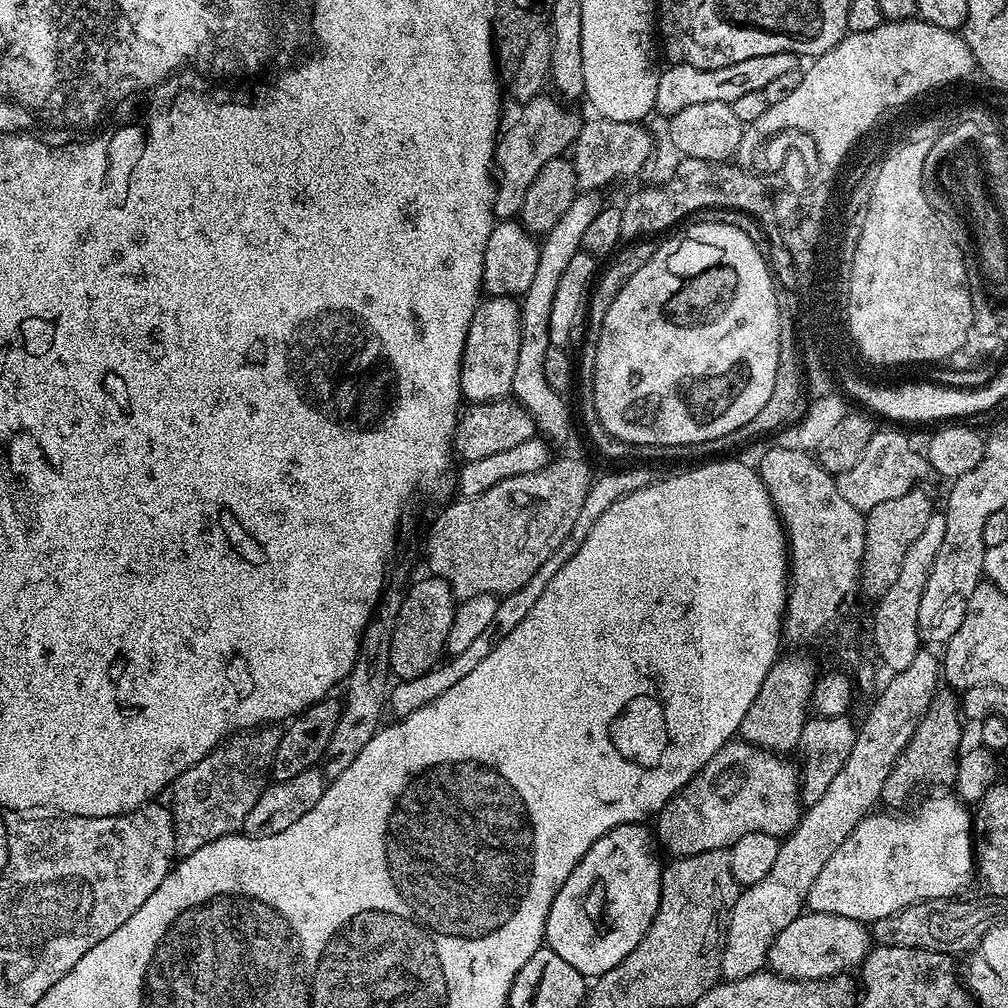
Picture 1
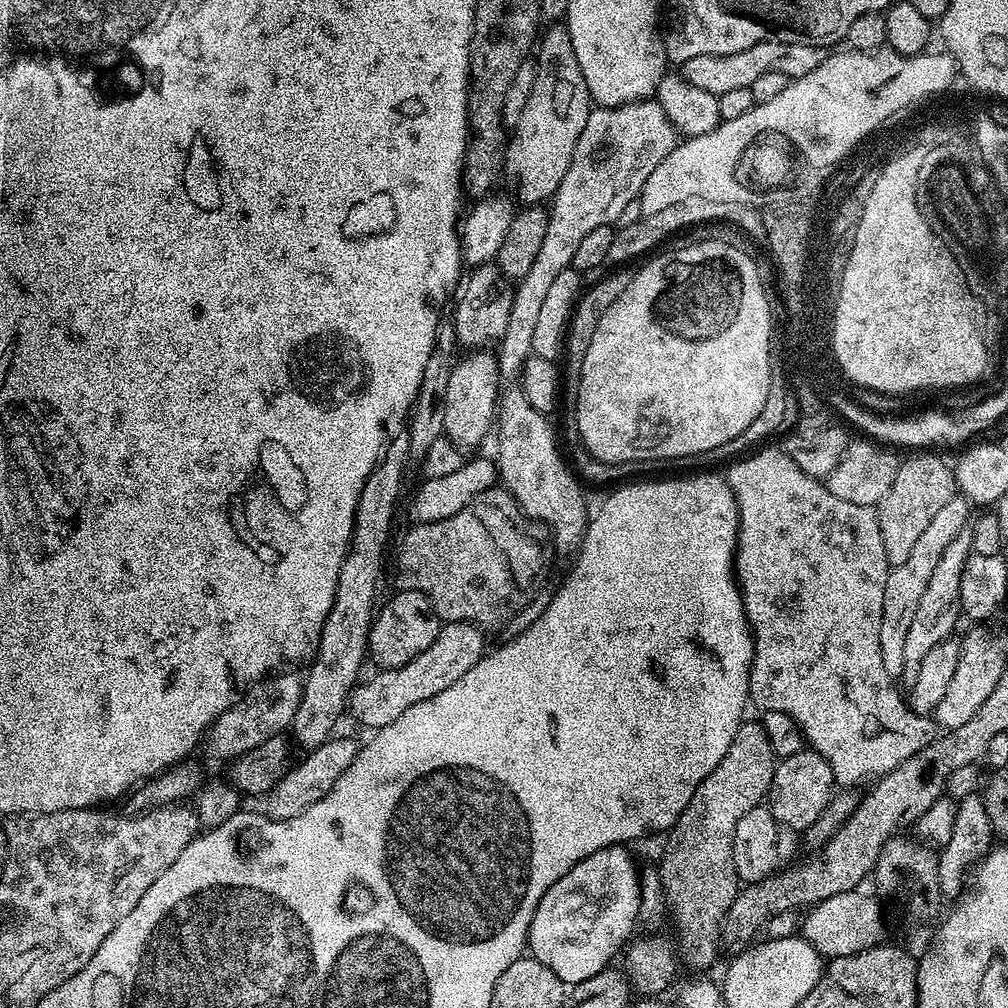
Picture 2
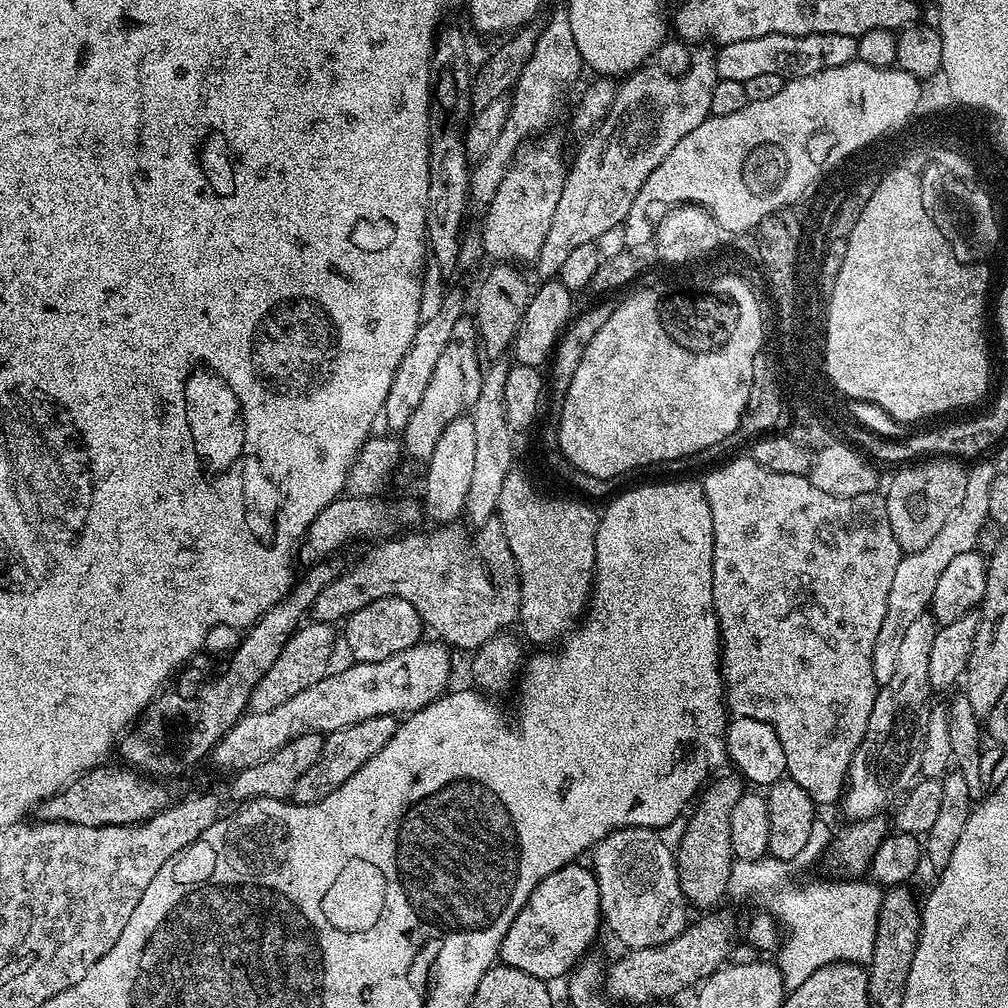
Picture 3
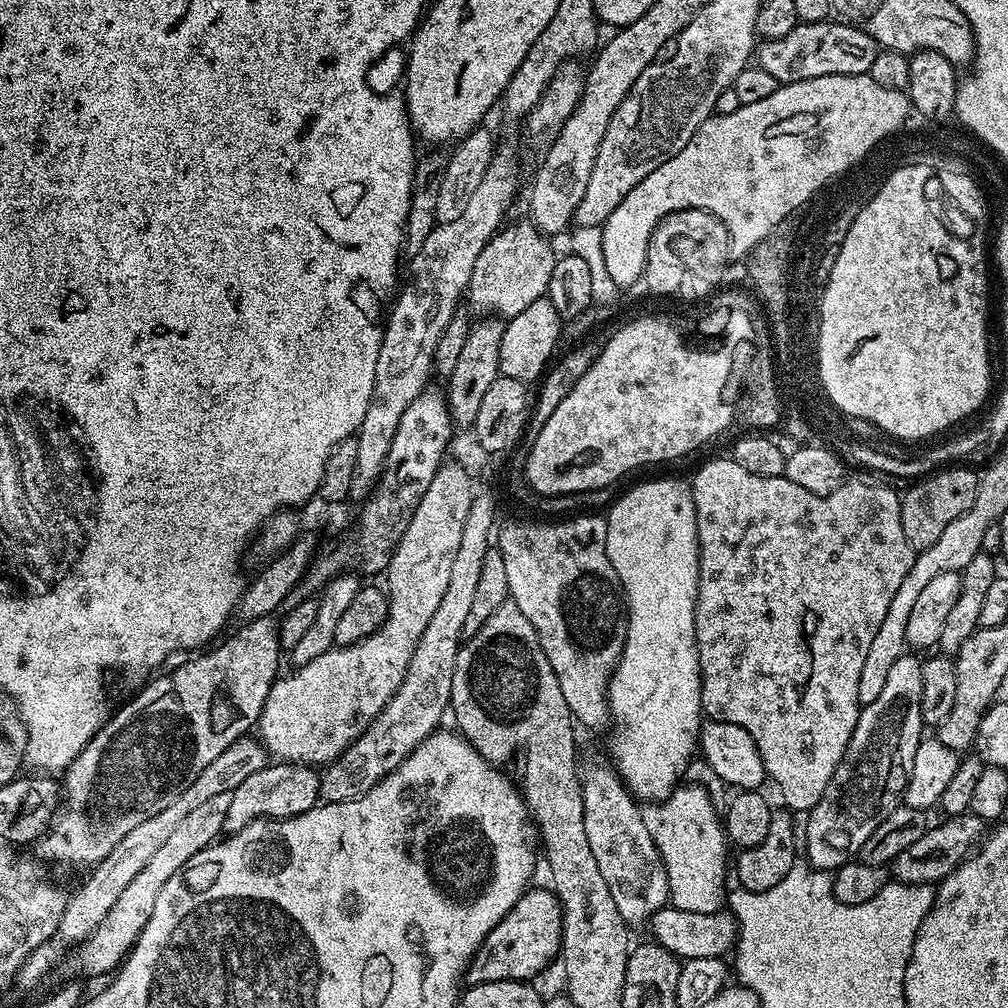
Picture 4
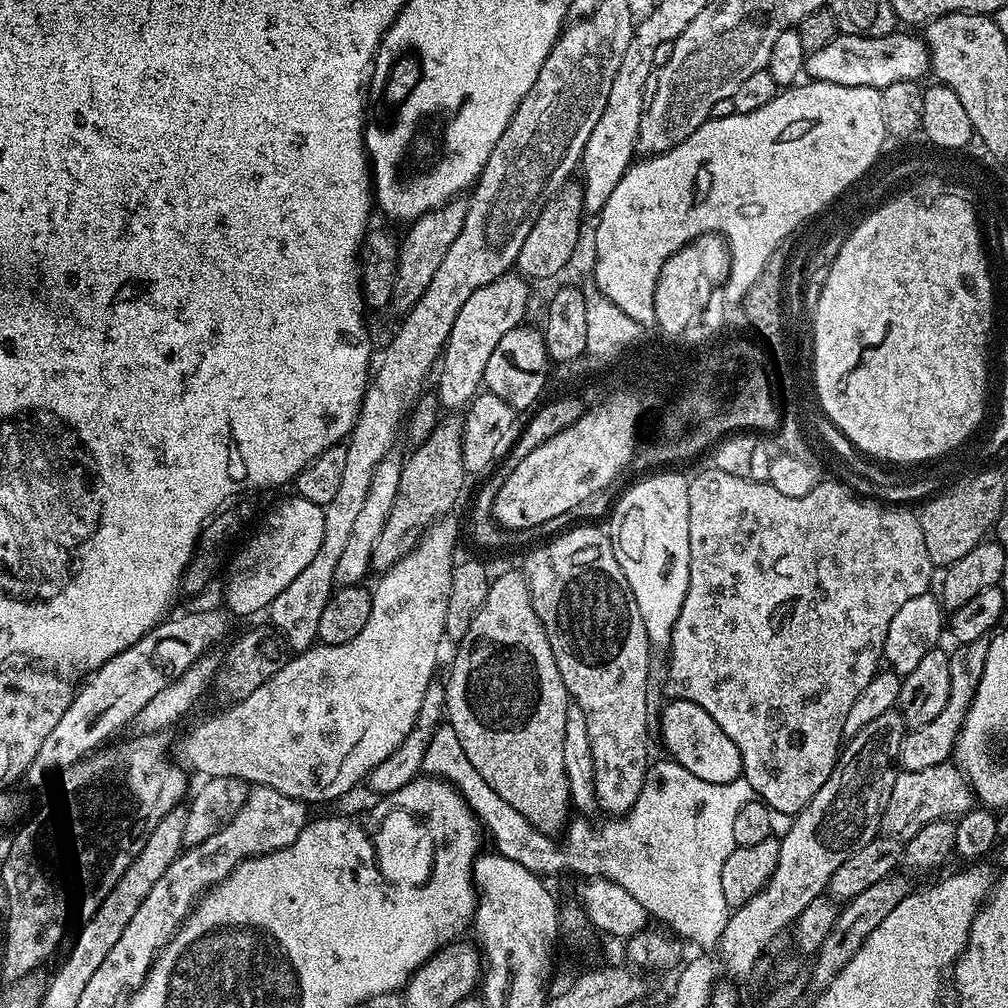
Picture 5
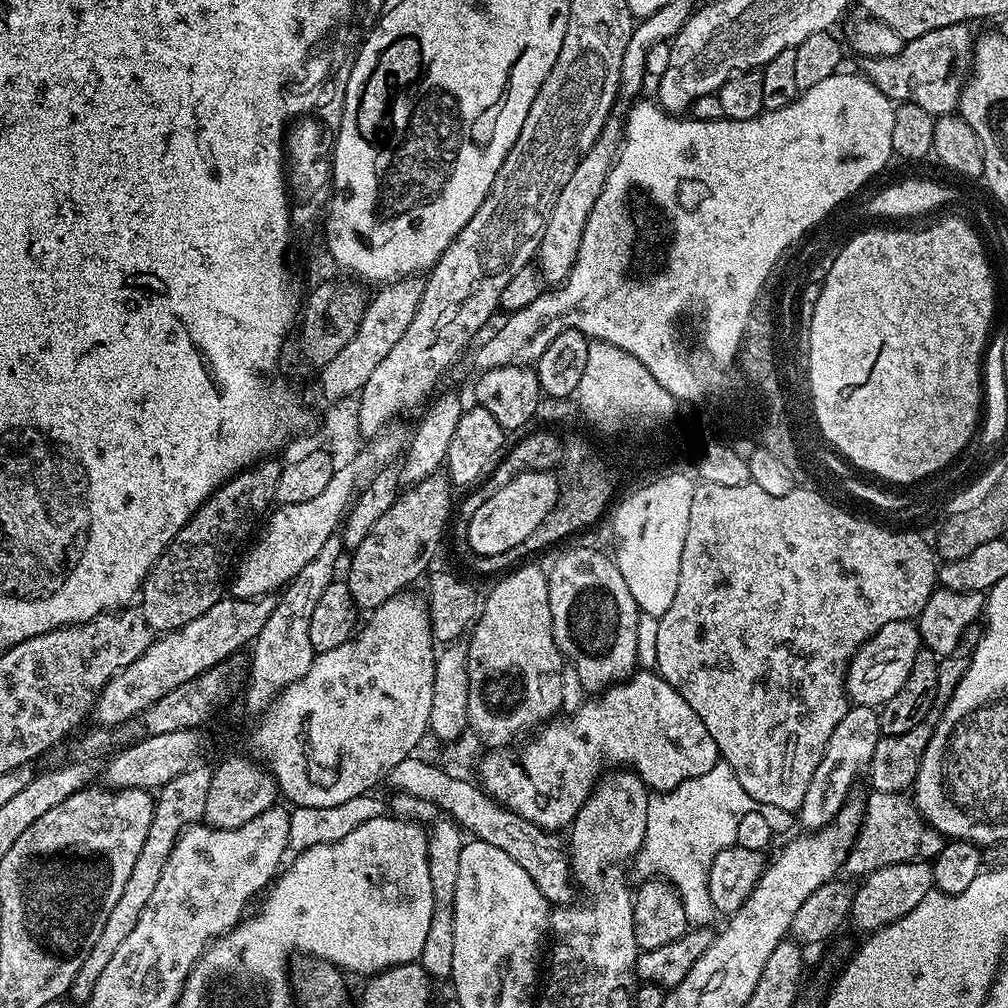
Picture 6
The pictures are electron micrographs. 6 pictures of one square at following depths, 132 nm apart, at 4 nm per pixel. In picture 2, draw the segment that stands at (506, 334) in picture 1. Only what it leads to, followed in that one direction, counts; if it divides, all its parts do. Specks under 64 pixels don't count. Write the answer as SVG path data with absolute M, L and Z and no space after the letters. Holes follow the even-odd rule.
M472 350L461 355L453 366L450 374L450 382L447 383L446 391L446 416L443 435L447 436L457 448L469 450L476 448L484 440L484 435L491 433L494 421L498 415L498 401L502 395L502 377L500 367L496 361L495 351Z

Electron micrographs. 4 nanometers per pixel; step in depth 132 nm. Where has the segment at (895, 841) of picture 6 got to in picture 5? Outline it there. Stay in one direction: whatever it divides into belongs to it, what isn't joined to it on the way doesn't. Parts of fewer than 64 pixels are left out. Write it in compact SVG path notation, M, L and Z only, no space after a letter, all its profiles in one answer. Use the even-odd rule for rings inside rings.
M945 762L928 770L901 771L897 775L892 796L886 802L880 819L880 832L897 841L908 840L930 822L956 818L973 807L974 796L959 767ZM952 767L952 768L951 768Z

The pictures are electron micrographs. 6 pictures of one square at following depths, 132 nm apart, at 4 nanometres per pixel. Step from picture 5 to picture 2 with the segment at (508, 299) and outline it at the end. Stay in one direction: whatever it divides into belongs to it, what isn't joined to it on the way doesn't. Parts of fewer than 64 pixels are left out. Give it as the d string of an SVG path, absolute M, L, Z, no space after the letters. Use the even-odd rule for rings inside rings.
M553 23L543 29L534 63L534 90L530 90L518 122L511 125L503 167L516 187L515 199L520 199L524 206L540 206L555 196L558 186L562 186L562 178L566 178L566 170L570 170L574 146L578 146L586 118L590 118L594 107L586 78L582 78L582 66L578 66L578 54L574 54L574 42L570 42L563 23Z

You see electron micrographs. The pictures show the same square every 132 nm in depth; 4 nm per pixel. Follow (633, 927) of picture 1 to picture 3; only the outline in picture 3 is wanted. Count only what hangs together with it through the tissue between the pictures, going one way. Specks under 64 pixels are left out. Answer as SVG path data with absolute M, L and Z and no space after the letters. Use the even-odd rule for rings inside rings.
M580 862L567 864L534 886L522 910L518 910L514 922L510 922L506 938L502 938L499 963L508 964L514 970L526 970L526 974L534 974L539 980L553 982L559 976L567 977L589 955L591 948L588 947L595 942L600 924L602 928L600 886L591 867L582 865Z

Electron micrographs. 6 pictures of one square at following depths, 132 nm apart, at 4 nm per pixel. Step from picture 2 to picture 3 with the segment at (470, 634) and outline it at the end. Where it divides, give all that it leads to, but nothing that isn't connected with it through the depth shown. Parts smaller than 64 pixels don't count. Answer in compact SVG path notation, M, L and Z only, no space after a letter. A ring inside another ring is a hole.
M432 638L429 644L415 644L413 648L402 650L377 664L349 663L344 673L333 671L274 710L249 711L237 722L240 725L240 766L236 772L258 766L258 762L275 756L282 746L286 746L286 742L302 734L337 732L370 718L399 717L400 712L411 714L427 704L433 704L449 691L452 655L454 652L449 645Z

